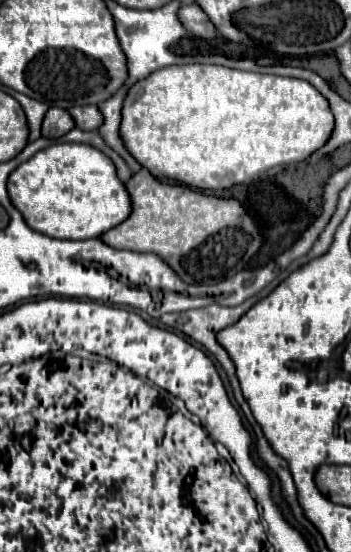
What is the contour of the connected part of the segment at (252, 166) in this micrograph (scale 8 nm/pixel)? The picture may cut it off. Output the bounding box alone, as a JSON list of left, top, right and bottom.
[119,64,333,190]

